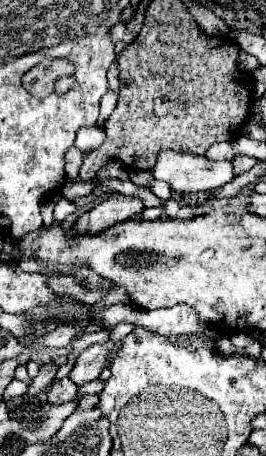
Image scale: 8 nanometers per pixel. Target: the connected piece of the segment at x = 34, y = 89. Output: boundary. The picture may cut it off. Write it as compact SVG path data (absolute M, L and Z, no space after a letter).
M42 59L38 67L34 67L30 73L26 73L24 87L34 97L46 97L50 95L50 87L58 77L72 75L72 67L66 59Z

